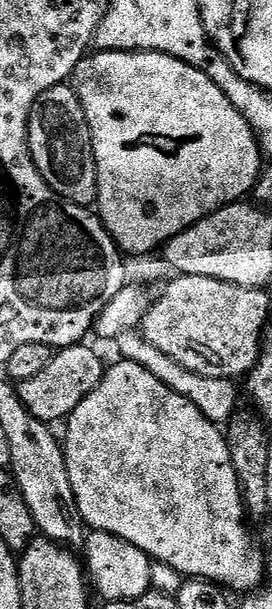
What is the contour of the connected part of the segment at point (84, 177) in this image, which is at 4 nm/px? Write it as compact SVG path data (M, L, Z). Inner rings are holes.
M62 83L40 97L28 123L28 145L32 151L32 161L42 178L67 203L81 206L97 203L100 191L92 131L75 87Z

